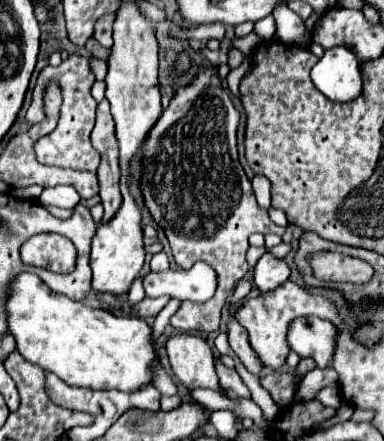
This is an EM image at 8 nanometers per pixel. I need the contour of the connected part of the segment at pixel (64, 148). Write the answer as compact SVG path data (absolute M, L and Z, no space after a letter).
M71 54L67 60L63 60L57 68L47 66L43 68L43 72L39 74L39 84L33 90L33 102L27 110L27 118L45 118L45 110L43 110L43 96L45 96L45 88L49 84L49 80L55 80L61 88L61 96L63 96L63 104L59 110L59 122L57 128L43 136L37 144L35 144L35 154L37 160L41 164L49 164L49 166L59 166L59 168L73 168L73 170L89 170L95 172L99 166L99 152L91 146L89 142L89 134L93 130L95 124L95 106L97 102L91 96L91 84L95 82L95 76L91 74L89 62L85 56L77 56Z

